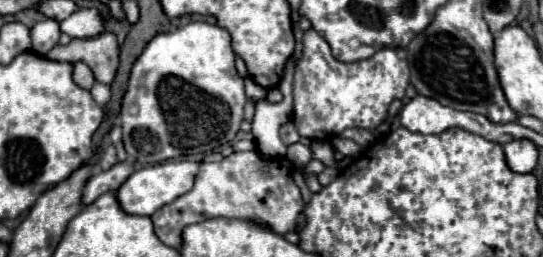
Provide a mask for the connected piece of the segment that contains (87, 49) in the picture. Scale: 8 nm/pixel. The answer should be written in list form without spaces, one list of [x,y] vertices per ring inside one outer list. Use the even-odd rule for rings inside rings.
[[[112,32],[100,34],[90,40],[72,40],[66,46],[54,46],[46,56],[58,62],[84,62],[94,72],[96,80],[102,84],[110,84],[116,76],[118,68],[118,42]]]

